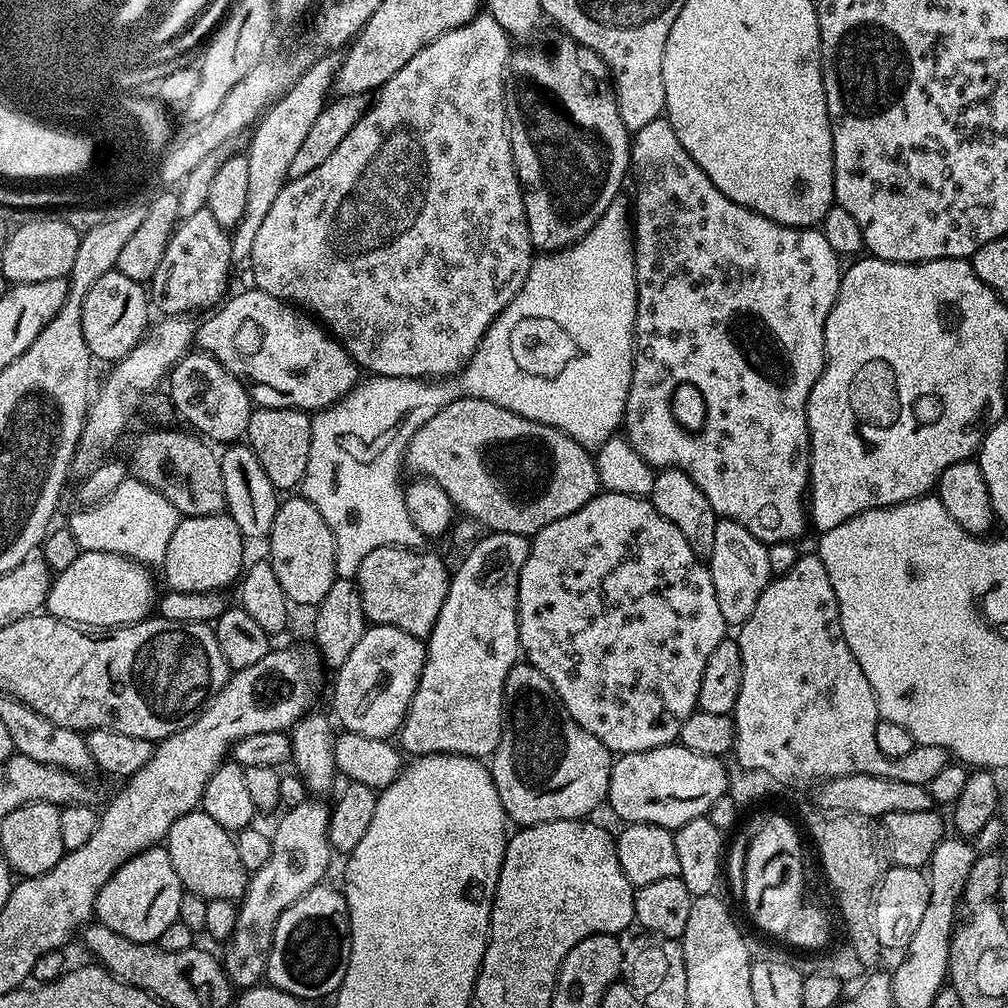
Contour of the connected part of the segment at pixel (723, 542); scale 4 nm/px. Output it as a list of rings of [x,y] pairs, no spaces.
[[[717,519],[714,546],[711,554],[706,557],[706,563],[714,582],[714,594],[718,594],[718,607],[722,610],[725,625],[742,625],[746,618],[750,618],[750,614],[754,614],[754,605],[774,576],[768,552],[769,545],[754,538],[754,534],[746,530],[746,526],[733,520]]]

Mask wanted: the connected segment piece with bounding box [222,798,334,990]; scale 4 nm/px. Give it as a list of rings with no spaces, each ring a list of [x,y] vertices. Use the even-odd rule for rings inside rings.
[[[309,798],[302,802],[302,806],[294,806],[283,813],[285,816],[270,832],[272,845],[266,866],[249,875],[248,888],[237,907],[237,924],[232,936],[223,945],[224,973],[237,989],[255,988],[265,979],[278,918],[282,918],[285,910],[294,906],[302,894],[325,879],[328,863],[334,859],[332,847],[328,844],[330,808],[320,800],[323,799]]]

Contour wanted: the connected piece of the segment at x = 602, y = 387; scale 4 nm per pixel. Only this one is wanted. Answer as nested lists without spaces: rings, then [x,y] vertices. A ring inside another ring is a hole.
[[[623,202],[611,204],[577,244],[571,244],[561,252],[545,252],[533,259],[522,290],[487,328],[458,379],[433,382],[428,378],[415,380],[401,376],[364,378],[337,404],[321,408],[312,416],[310,462],[306,462],[302,495],[316,506],[322,518],[326,518],[326,526],[330,526],[334,534],[337,577],[355,577],[362,558],[366,558],[370,550],[382,546],[421,547],[421,534],[414,522],[410,522],[410,514],[406,514],[402,484],[396,478],[400,468],[402,470],[410,438],[414,438],[416,431],[447,405],[444,400],[450,403],[463,396],[482,398],[522,418],[557,428],[589,450],[596,450],[599,444],[605,443],[604,449],[594,456],[601,485],[606,486],[609,492],[651,497],[653,468],[629,446],[627,439],[608,440],[623,425],[626,398],[630,394],[636,335],[636,258],[633,244],[629,205],[627,208]]]

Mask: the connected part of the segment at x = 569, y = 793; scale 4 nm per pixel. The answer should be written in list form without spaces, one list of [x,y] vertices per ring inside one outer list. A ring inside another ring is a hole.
[[[517,662],[510,670],[510,674],[506,674],[504,725],[502,726],[498,746],[490,757],[494,786],[498,790],[498,798],[502,798],[502,806],[509,821],[516,826],[527,826],[529,824],[541,824],[542,822],[554,822],[555,820],[582,820],[591,817],[593,815],[591,812],[599,804],[603,805],[607,801],[613,763],[613,753],[609,752],[606,746],[602,746],[602,742],[598,742],[598,738],[594,738],[594,734],[586,734],[586,730],[582,730],[582,726],[578,726],[578,722],[574,722],[574,718],[570,718],[570,714],[564,709],[558,694],[554,690],[554,686],[550,686],[550,678],[546,678],[546,674],[542,674],[542,670],[538,670],[533,664]]]

